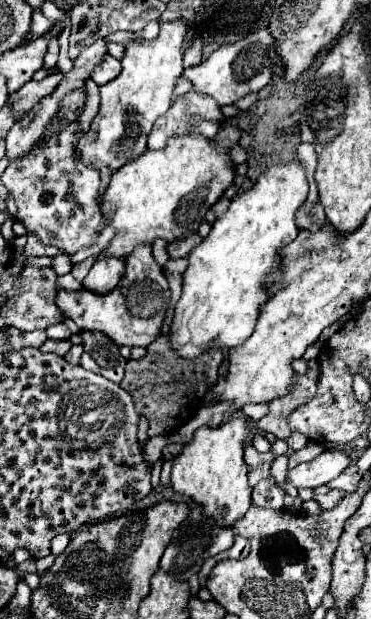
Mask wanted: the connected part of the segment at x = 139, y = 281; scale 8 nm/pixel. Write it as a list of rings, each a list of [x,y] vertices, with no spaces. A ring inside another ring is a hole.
[[[139,244],[135,252],[127,256],[125,274],[115,290],[111,290],[105,296],[93,294],[85,288],[75,290],[75,292],[59,290],[55,304],[81,330],[105,332],[117,346],[147,348],[161,334],[161,326],[165,322],[169,300],[171,300],[171,292],[167,286],[167,278],[163,276],[163,270],[153,260],[151,244]]]

